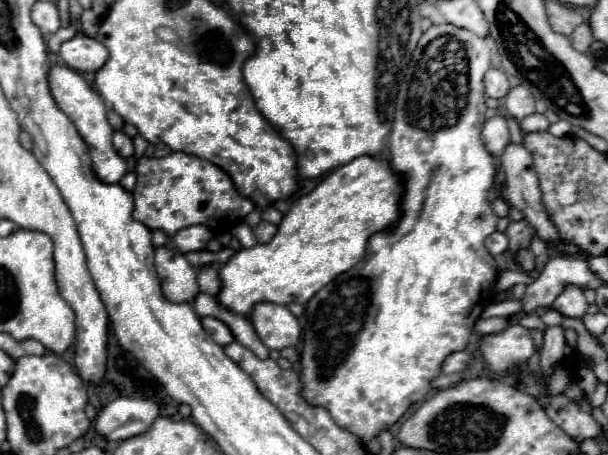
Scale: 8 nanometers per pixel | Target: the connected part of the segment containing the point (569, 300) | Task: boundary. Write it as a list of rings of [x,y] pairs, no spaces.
[[[566,285],[564,291],[556,297],[556,301],[550,305],[550,309],[556,309],[556,311],[560,311],[566,317],[580,319],[586,313],[586,309],[588,309],[588,301],[586,301],[586,297],[584,297],[580,287]]]

